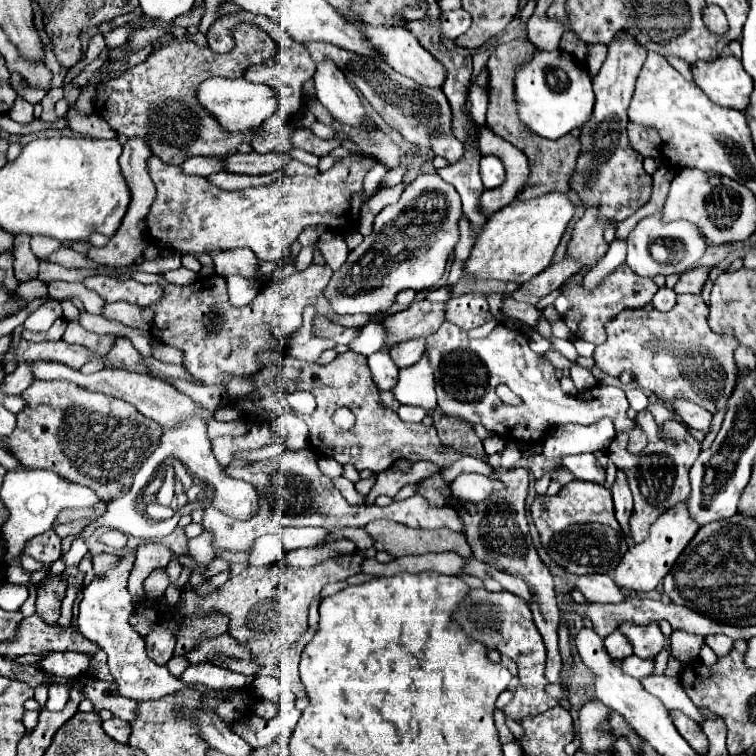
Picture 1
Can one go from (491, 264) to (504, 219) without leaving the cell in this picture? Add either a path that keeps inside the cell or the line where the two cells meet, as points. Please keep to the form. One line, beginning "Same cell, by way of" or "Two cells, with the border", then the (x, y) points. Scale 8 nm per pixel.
Same cell, by way of (499, 253), (505, 242)

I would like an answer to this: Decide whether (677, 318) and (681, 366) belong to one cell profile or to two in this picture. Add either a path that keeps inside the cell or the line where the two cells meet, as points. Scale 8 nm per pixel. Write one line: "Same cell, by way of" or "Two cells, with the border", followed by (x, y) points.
Same cell, by way of (685, 342)

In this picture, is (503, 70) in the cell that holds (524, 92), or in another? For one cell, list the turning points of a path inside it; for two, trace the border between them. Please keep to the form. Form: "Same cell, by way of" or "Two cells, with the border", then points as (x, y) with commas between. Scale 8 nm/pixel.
Two cells, with the border (536, 47), (532, 57), (527, 61), (520, 61), (516, 65), (514, 101), (519, 122), (523, 123), (527, 130), (531, 130), (537, 136), (552, 140)

